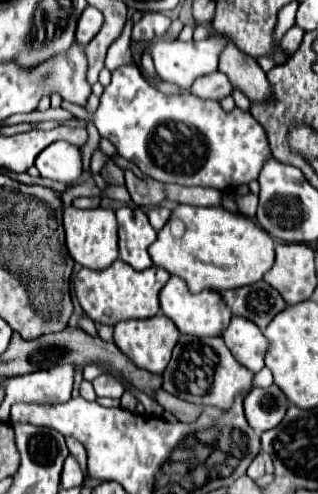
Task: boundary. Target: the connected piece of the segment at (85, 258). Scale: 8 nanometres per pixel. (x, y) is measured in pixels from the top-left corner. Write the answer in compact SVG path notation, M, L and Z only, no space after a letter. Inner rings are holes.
M64 209L64 231L66 231L66 247L76 263L88 269L104 269L118 259L118 223L116 215L110 209Z

